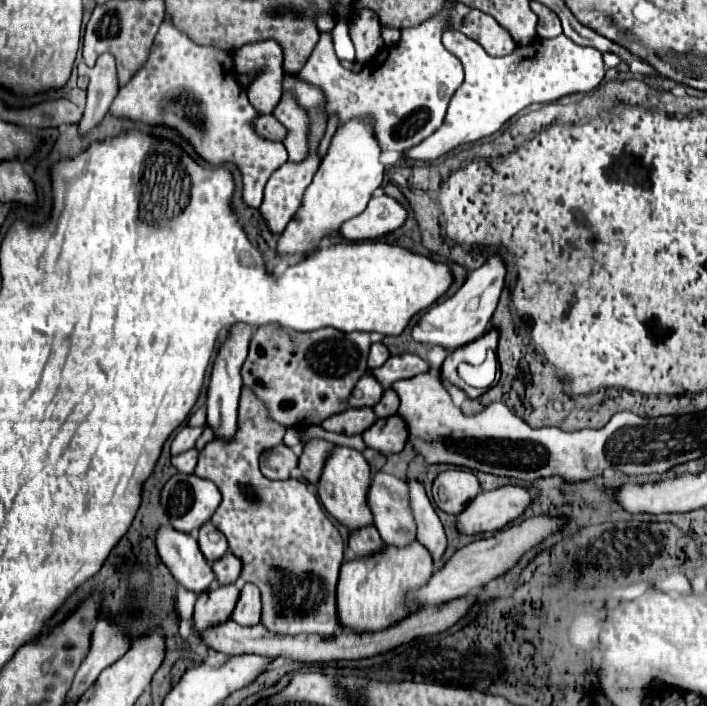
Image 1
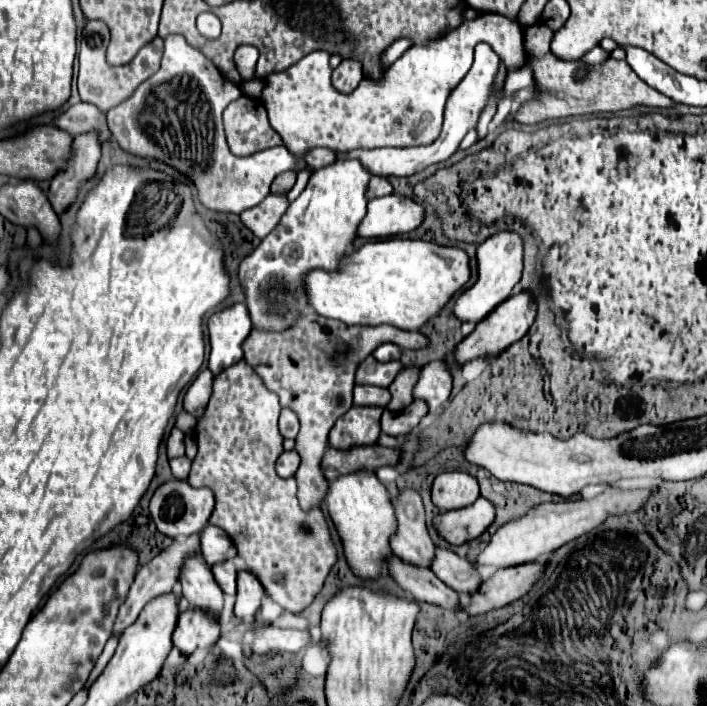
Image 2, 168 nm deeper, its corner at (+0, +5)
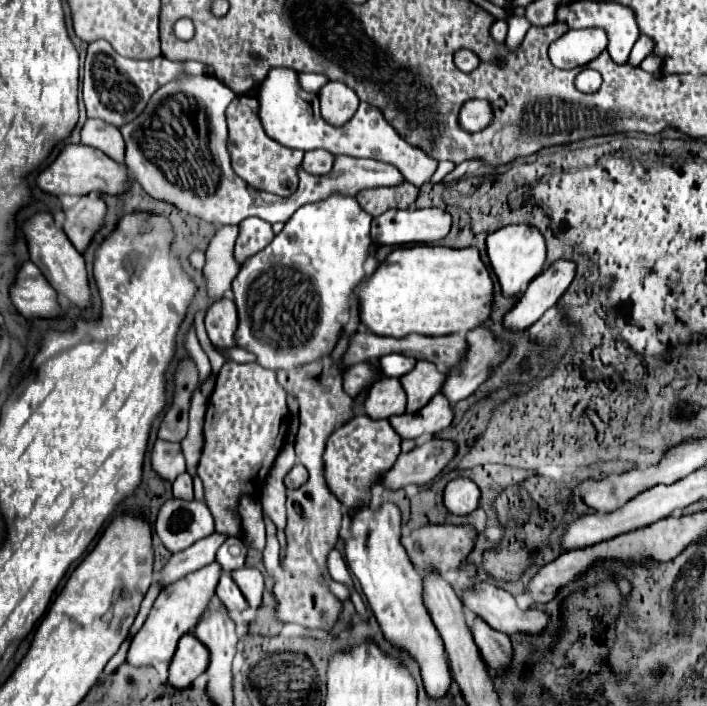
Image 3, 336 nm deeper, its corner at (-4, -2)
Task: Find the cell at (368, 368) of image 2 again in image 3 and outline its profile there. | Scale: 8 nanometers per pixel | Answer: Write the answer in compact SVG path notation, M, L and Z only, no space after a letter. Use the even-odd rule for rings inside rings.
M357 363L345 371L345 393L349 397L357 397L371 381L373 381L373 369L369 363Z

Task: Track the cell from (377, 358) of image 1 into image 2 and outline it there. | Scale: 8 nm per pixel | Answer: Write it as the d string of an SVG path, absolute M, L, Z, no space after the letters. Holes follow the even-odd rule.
M387 342L387 344L381 344L375 352L373 352L373 356L379 360L379 362L389 362L389 360L399 360L399 356L401 356L401 348L397 346L397 344L391 344L391 342Z

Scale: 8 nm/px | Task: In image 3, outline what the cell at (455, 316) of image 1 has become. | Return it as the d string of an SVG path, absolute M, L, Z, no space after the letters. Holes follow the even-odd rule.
M517 223L517 225L505 225L493 233L489 233L487 237L487 253L491 259L491 267L495 271L495 275L499 277L503 295L513 295L517 293L517 297L527 289L527 285L545 269L545 259L547 259L547 245L545 245L545 237L541 235L541 231L533 225L525 225L525 223Z

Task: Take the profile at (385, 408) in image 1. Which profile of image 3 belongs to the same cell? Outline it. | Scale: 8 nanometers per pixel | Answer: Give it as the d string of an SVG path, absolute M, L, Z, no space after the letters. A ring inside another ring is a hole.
M419 361L413 371L401 377L401 385L407 393L407 411L415 413L425 407L425 403L439 393L441 383L445 383L445 373L439 373L429 361Z

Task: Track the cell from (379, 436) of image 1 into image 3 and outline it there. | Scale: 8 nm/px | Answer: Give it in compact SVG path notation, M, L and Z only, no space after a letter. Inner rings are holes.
M437 393L417 413L403 413L403 415L389 417L389 423L401 435L401 439L417 439L423 433L435 435L447 429L451 421L453 421L453 407L441 393Z

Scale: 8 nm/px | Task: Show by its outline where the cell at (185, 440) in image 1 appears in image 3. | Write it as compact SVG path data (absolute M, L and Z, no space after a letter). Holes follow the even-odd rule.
M157 439L151 449L151 467L165 481L177 479L177 475L185 473L185 457L181 445Z

